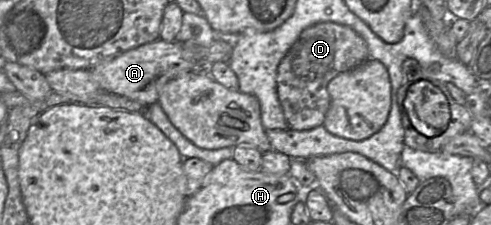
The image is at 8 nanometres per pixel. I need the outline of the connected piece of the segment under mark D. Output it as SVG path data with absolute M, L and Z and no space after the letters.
M324 22L303 30L277 69L277 95L288 129L310 130L323 125L330 106L328 83L339 73L354 69L369 58L365 41L348 26Z

